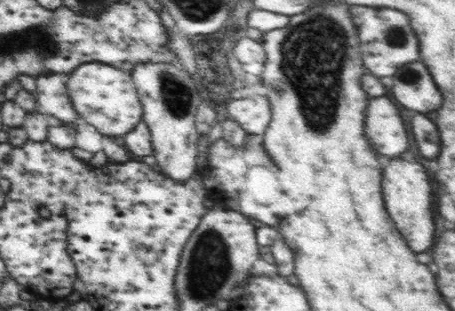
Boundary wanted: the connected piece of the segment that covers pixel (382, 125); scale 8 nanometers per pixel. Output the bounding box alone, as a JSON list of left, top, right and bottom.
[365,97,409,158]

